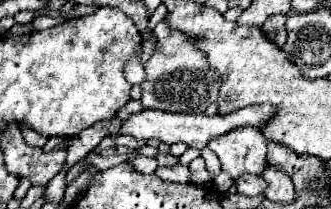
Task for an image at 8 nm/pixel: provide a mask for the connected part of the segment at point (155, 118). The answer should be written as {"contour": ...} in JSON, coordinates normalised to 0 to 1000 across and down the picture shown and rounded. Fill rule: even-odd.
{"contour":[[[770,498],[770,507],[740,507],[716,536],[698,536],[698,545],[680,545],[680,555],[619,555],[619,545],[511,545],[511,536],[480,536],[480,526],[426,526],[402,555],[390,555],[366,612],[360,612],[360,641],[390,641],[402,660],[474,660],[486,679],[505,679],[505,689],[529,689],[529,679],[553,679],[565,689],[571,708],[619,708],[625,670],[650,660],[650,651],[668,651],[716,603],[789,603],[807,565],[819,565],[825,526],[819,526],[819,498]]]}

